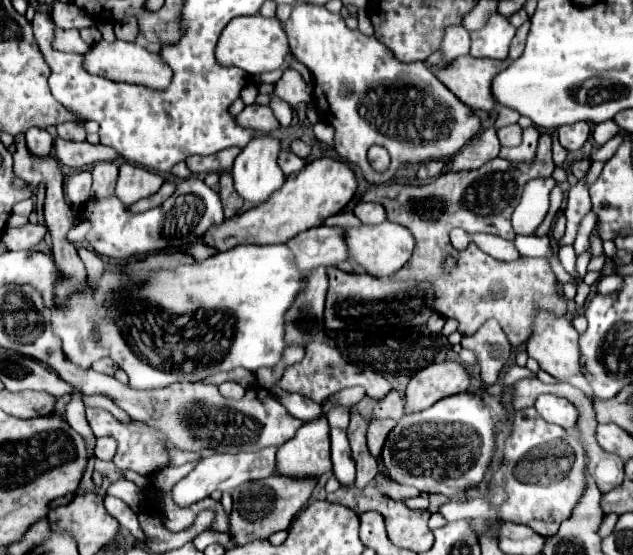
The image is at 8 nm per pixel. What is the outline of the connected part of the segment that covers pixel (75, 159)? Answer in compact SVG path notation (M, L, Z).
M56 138L56 158L70 168L84 168L92 166L96 162L114 162L120 160L120 154L112 150L110 146L102 144L88 144L88 142L68 142L62 138Z

